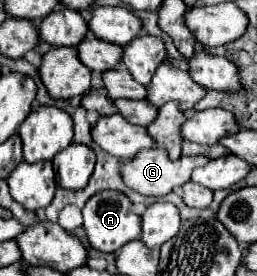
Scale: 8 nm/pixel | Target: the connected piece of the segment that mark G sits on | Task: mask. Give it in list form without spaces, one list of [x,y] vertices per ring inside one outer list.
[[[150,148],[140,150],[122,168],[122,178],[126,186],[144,196],[164,196],[174,188],[180,188],[190,180],[196,168],[194,156],[182,156],[172,162],[166,150]]]

